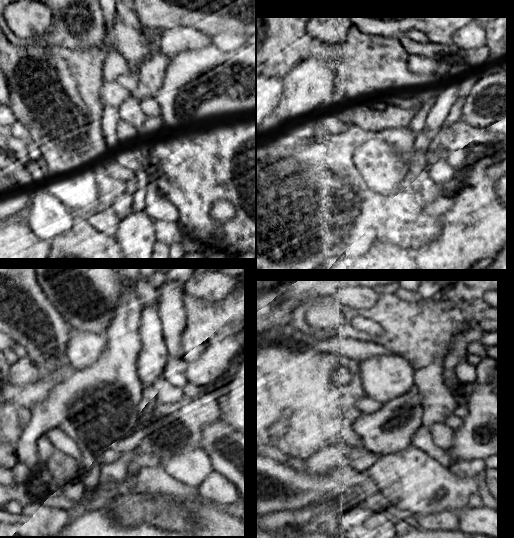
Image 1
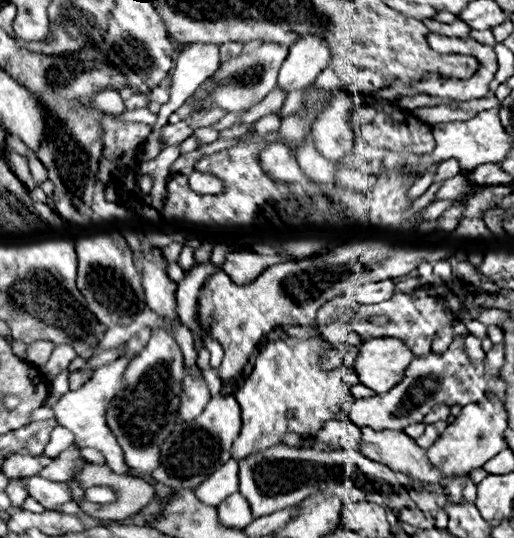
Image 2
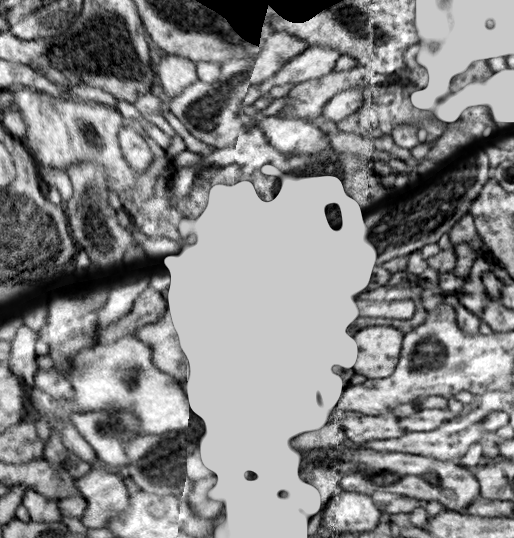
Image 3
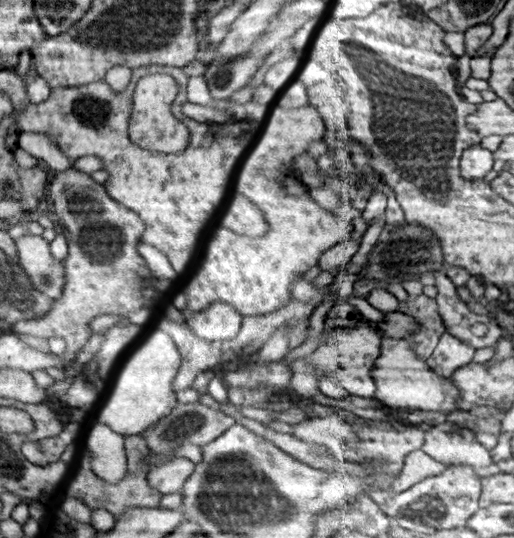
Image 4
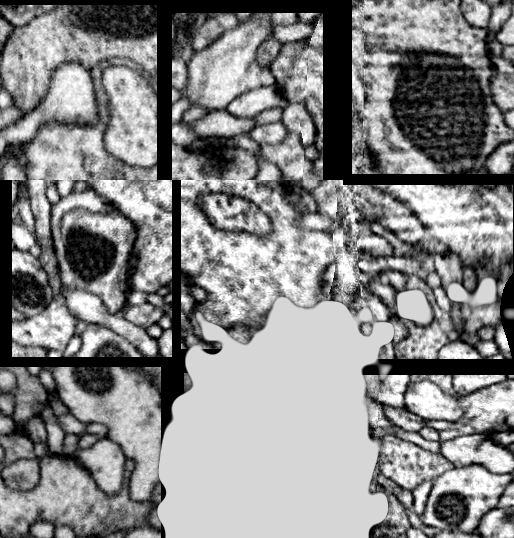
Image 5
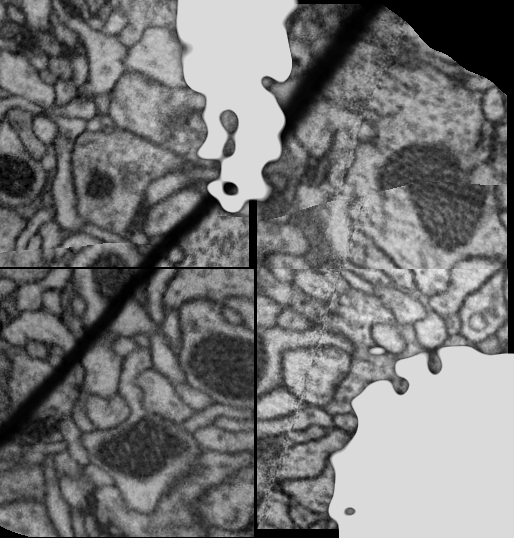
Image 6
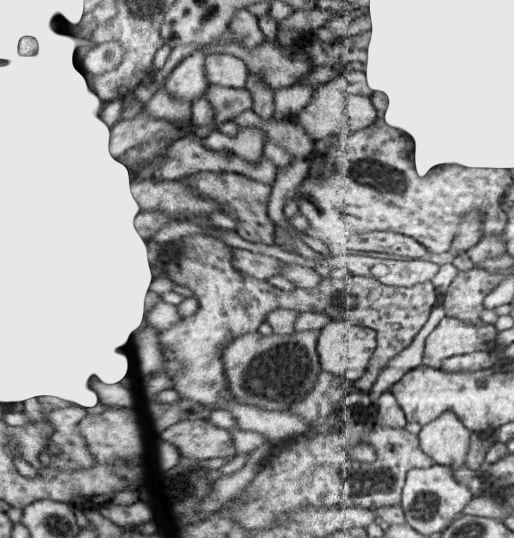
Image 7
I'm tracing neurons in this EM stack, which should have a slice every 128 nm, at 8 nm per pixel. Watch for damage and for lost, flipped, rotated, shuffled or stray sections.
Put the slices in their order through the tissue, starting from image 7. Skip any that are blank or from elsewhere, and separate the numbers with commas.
7, 6, 5, 4, 3, 2, 1

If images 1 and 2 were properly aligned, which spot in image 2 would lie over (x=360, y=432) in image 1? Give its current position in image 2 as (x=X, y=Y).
(x=363, y=418)

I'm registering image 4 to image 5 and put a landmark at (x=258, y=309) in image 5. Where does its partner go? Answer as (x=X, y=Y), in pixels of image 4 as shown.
(x=229, y=295)

